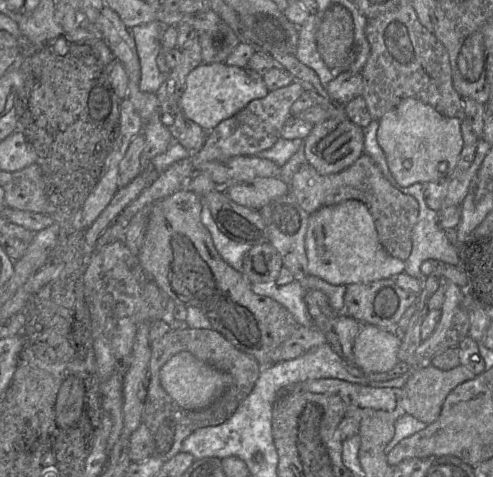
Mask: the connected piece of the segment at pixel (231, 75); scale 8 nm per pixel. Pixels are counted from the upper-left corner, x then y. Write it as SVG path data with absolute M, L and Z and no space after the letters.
M224 62L202 63L187 76L180 108L189 120L208 134L221 121L238 113L252 100L266 97L268 93L263 77L255 71L246 67L228 66Z

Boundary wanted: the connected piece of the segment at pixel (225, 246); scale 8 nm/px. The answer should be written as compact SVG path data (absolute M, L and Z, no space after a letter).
M205 205L201 211L201 222L209 231L214 247L219 255L235 270L242 273L243 257L252 248L252 245L233 241L226 236L217 226L209 208Z

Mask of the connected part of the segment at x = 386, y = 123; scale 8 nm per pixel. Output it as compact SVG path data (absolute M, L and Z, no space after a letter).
M405 98L397 107L384 114L378 123L378 145L392 176L400 186L426 184L447 178L455 168L464 146L460 119L446 117L417 99Z

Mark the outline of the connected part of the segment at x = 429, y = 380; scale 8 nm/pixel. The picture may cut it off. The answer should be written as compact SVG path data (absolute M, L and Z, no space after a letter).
M426 364L410 374L403 387L404 409L407 414L429 425L438 419L448 394L461 383L476 376L462 365L441 370Z

